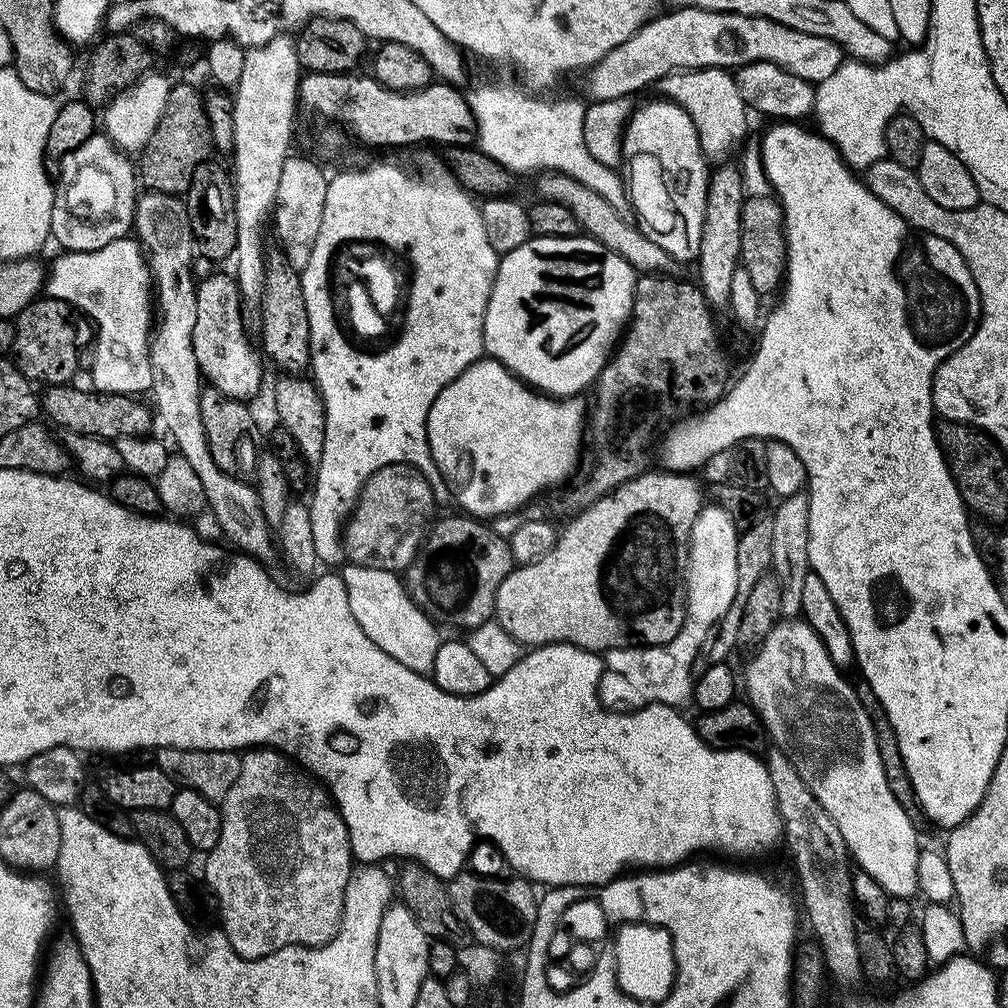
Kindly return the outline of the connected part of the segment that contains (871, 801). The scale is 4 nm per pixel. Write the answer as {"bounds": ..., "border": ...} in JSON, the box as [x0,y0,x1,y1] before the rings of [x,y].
{"bounds":[742,618,922,897],"border":[[[800,618],[781,619],[780,623],[772,627],[770,634],[766,634],[766,638],[761,642],[760,647],[755,649],[751,656],[752,661],[749,662],[744,676],[742,672],[742,688],[743,691],[744,688],[748,691],[747,703],[751,704],[755,712],[760,715],[760,720],[764,723],[764,730],[768,733],[771,743],[775,747],[781,748],[790,758],[790,762],[794,762],[798,774],[802,774],[802,780],[806,782],[806,786],[810,786],[814,798],[818,798],[818,802],[822,802],[822,810],[826,810],[826,814],[830,814],[830,818],[834,818],[834,826],[838,826],[838,830],[848,847],[849,857],[854,861],[855,867],[859,871],[870,874],[870,878],[874,878],[874,882],[878,882],[878,886],[882,886],[882,890],[886,890],[889,897],[915,897],[919,889],[918,858],[922,851],[920,840],[916,837],[917,825],[906,814],[906,810],[902,810],[898,798],[894,798],[894,794],[890,794],[890,785],[886,783],[886,774],[882,771],[882,758],[878,758],[878,742],[874,734],[874,726],[858,698],[853,681],[850,682],[844,677],[847,675],[836,667],[836,663],[830,658],[830,654],[826,654],[826,646],[822,642],[822,638],[818,634],[814,634],[811,626],[804,623],[803,619]]]}

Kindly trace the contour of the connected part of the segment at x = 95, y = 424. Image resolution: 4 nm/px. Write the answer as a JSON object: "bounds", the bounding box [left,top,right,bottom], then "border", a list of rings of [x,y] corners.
{"bounds":[43,383,154,442],"border":[[[66,383],[53,384],[43,389],[43,415],[45,412],[57,429],[64,428],[65,433],[77,432],[79,436],[96,436],[109,442],[123,436],[146,436],[153,431],[151,428],[152,420],[154,424],[154,412],[147,403],[144,405],[140,401],[143,399],[122,392],[98,392],[87,387],[72,387],[71,383]]]}

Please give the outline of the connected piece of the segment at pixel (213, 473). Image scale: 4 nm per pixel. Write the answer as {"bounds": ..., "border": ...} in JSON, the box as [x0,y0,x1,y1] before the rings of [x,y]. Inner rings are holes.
{"bounds":[134,191,274,562],"border":[[[145,191],[136,201],[134,236],[147,253],[148,270],[154,281],[154,308],[158,315],[150,336],[148,353],[152,367],[151,403],[155,415],[168,427],[175,451],[198,474],[202,490],[206,490],[206,507],[214,512],[224,531],[225,541],[237,544],[241,553],[268,562],[274,552],[274,532],[266,522],[256,498],[255,487],[239,476],[218,470],[218,462],[210,454],[206,430],[200,413],[202,377],[198,358],[194,358],[192,331],[196,317],[196,286],[192,280],[192,256],[196,238],[192,234],[187,206],[179,196]]]}

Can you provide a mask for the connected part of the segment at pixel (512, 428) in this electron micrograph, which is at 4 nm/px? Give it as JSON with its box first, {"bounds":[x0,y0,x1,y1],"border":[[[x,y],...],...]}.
{"bounds":[426,358,586,518],"border":[[[481,358],[474,361],[454,382],[450,382],[434,398],[430,406],[430,414],[426,422],[426,434],[430,442],[430,454],[436,463],[436,471],[439,479],[444,479],[448,483],[448,488],[452,491],[452,496],[461,504],[463,511],[473,518],[488,518],[484,516],[504,516],[507,512],[516,512],[523,504],[528,504],[543,488],[555,489],[565,482],[571,481],[577,475],[576,467],[580,464],[580,443],[583,445],[586,440],[586,404],[580,396],[565,396],[557,398],[545,396],[543,392],[538,392],[534,388],[529,388],[523,380],[513,374],[506,366],[502,366],[491,358]]]}

